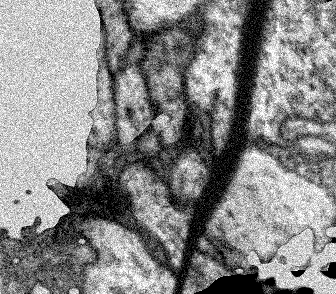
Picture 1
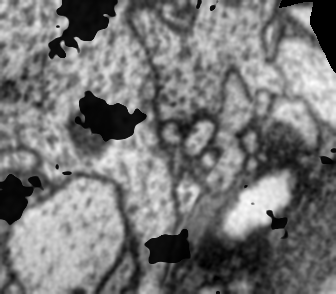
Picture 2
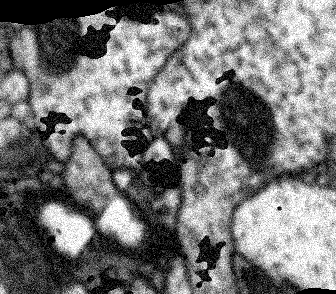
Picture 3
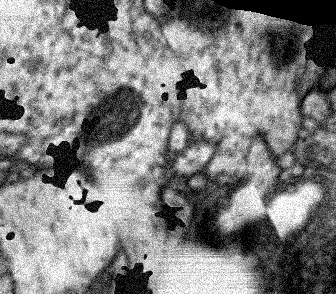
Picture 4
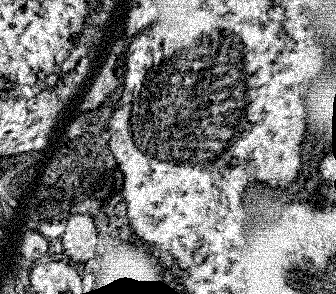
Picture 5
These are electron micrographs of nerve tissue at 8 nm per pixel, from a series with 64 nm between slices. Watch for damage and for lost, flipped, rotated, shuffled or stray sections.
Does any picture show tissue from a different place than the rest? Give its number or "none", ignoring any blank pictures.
5

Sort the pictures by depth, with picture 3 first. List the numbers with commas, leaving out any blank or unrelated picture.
3, 4, 2, 1

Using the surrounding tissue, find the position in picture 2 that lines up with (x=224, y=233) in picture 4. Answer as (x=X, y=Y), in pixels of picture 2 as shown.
(x=213, y=262)

